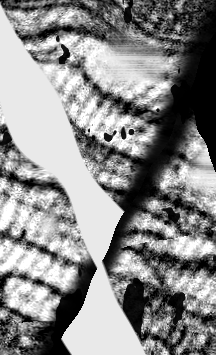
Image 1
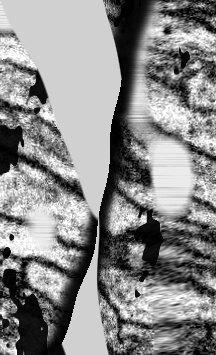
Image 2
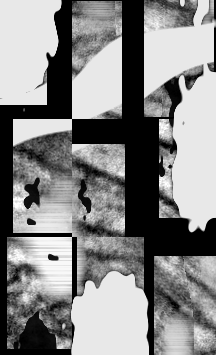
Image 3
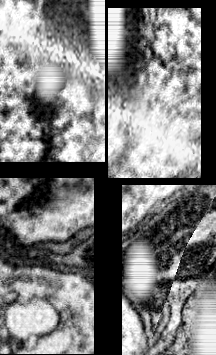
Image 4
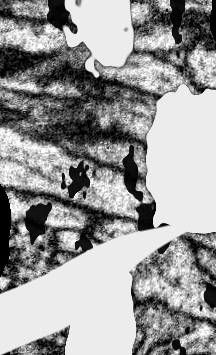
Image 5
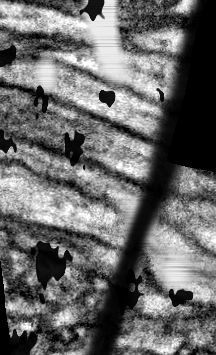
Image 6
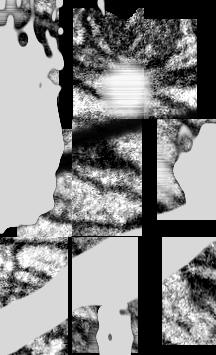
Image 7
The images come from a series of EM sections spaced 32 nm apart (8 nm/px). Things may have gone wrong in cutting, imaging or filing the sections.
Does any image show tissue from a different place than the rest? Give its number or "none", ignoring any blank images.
4

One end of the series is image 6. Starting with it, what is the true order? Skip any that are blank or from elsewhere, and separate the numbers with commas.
6, 3, 5, 7, 2, 1

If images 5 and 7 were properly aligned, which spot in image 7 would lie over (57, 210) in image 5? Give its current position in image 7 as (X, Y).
(47, 227)

